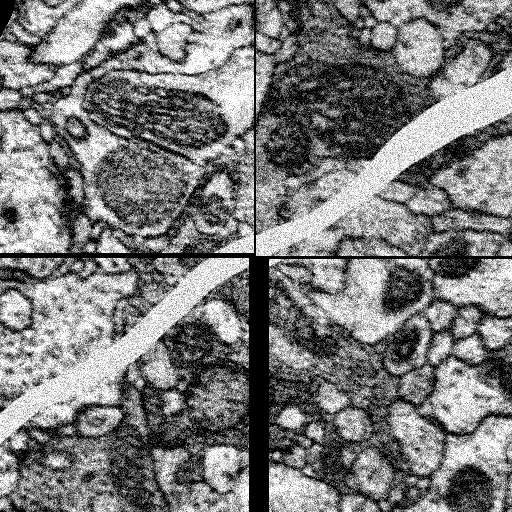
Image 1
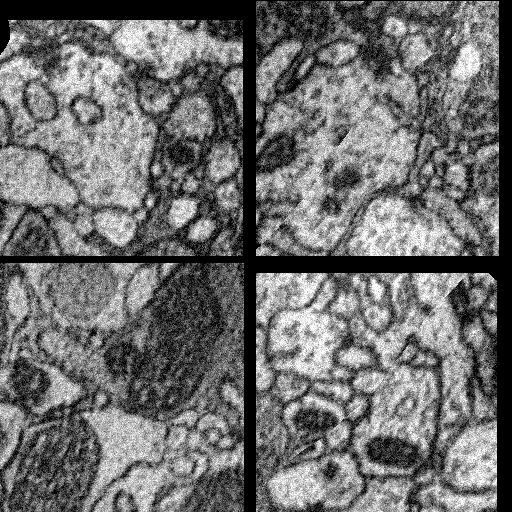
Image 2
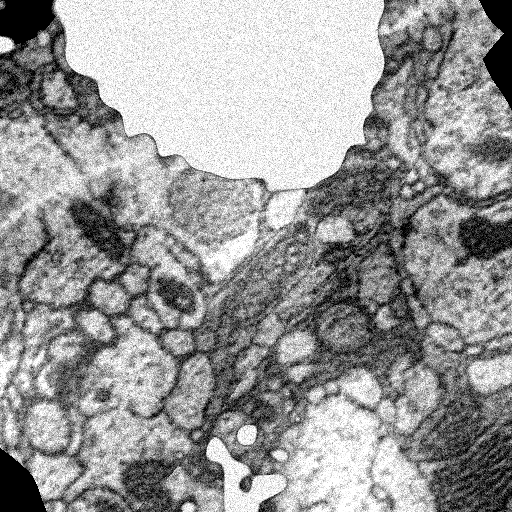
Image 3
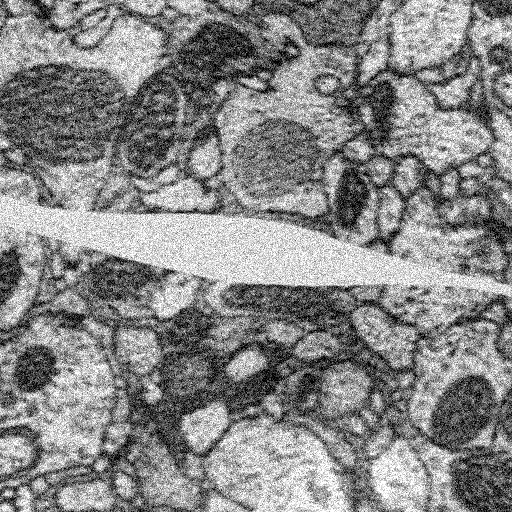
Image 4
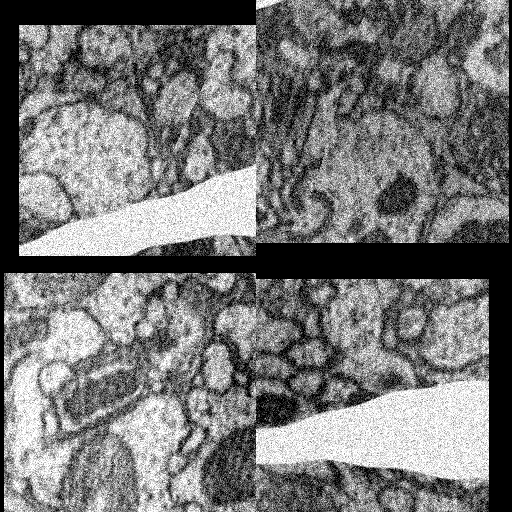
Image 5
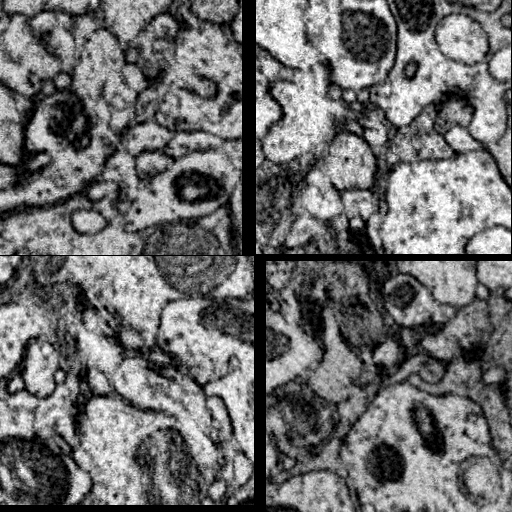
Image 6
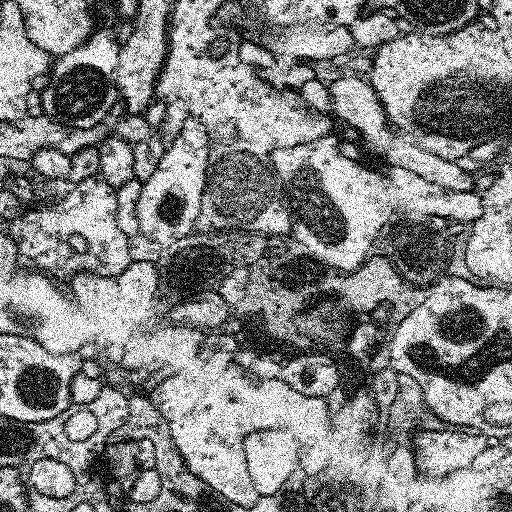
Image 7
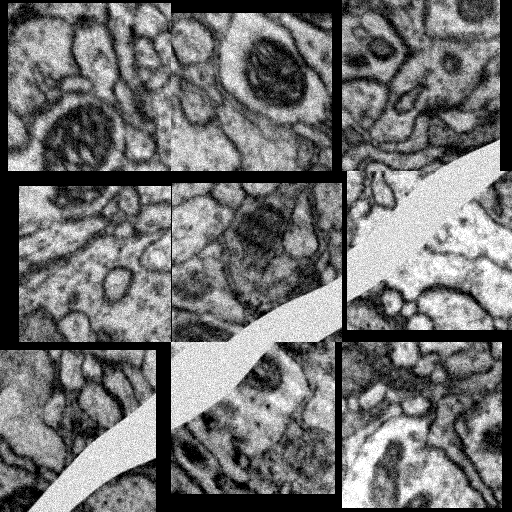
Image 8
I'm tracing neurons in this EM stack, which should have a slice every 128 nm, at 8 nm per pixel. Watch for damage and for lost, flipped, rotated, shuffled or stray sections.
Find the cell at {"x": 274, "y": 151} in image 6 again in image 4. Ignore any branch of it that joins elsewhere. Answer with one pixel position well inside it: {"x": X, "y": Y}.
{"x": 396, "y": 342}

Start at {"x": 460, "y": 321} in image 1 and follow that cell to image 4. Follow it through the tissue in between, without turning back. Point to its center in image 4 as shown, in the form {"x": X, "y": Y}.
{"x": 410, "y": 175}

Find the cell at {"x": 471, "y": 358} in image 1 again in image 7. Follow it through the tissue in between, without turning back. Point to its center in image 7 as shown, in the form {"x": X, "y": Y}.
{"x": 50, "y": 164}

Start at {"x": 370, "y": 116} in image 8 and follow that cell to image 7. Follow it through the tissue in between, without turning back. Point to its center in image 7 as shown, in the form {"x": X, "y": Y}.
{"x": 83, "y": 390}

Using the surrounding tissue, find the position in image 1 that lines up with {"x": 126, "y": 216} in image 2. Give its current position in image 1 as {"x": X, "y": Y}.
{"x": 235, "y": 452}

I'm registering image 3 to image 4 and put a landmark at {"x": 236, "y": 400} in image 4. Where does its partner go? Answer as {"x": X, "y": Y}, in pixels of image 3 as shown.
{"x": 316, "y": 366}

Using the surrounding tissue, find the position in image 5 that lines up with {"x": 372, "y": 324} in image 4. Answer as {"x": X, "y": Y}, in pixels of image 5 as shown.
{"x": 213, "y": 101}

